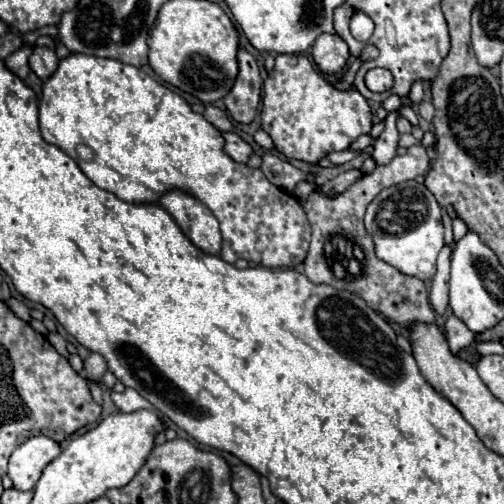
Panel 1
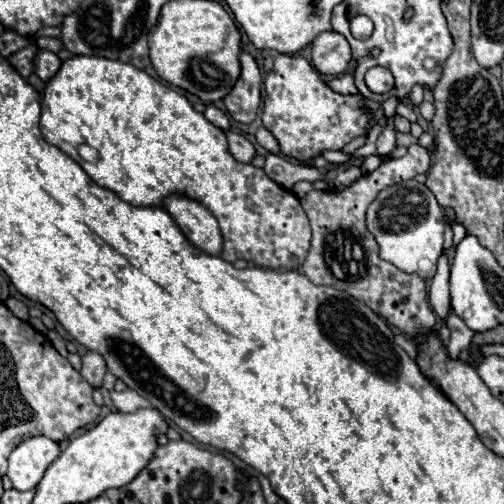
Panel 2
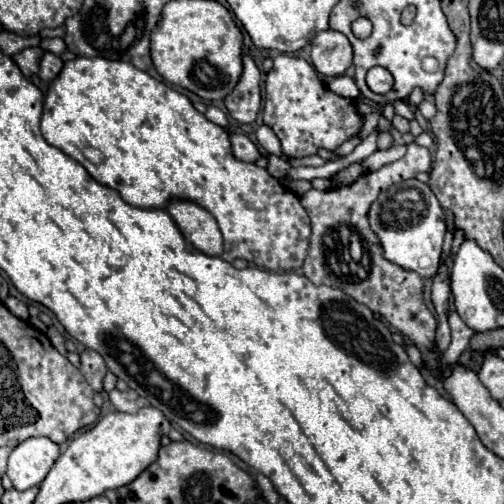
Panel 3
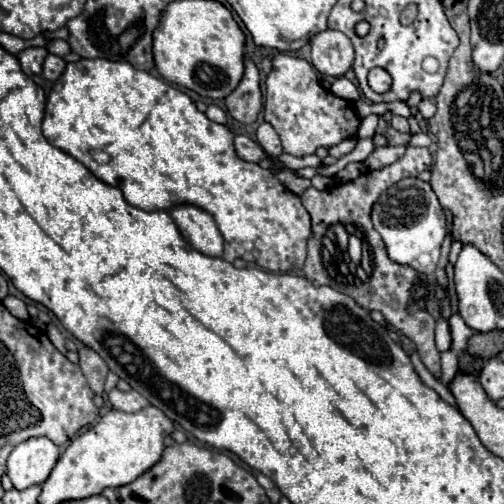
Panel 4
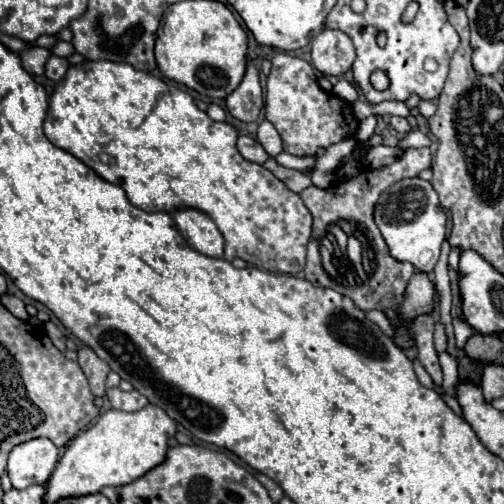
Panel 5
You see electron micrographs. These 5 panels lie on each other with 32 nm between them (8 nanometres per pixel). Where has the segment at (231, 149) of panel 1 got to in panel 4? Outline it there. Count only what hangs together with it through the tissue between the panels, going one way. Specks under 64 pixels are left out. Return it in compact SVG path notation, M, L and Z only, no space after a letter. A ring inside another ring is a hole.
M236 136L234 146L236 146L238 156L246 162L262 162L266 158L266 152L262 150L262 146L248 136Z

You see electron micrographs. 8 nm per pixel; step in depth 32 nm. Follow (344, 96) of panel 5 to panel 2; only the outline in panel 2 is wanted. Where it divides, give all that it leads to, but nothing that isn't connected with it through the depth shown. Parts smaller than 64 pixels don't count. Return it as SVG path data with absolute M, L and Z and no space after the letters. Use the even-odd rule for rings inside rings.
M344 73L328 83L329 87L343 95L356 94L358 90L354 84L353 74Z

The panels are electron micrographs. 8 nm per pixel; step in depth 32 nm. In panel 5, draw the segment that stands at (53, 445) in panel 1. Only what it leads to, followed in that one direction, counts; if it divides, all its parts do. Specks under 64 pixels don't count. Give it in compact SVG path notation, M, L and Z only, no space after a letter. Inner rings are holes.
M48 438L18 444L8 456L8 476L12 486L22 490L32 484L46 484L60 458L60 450Z

